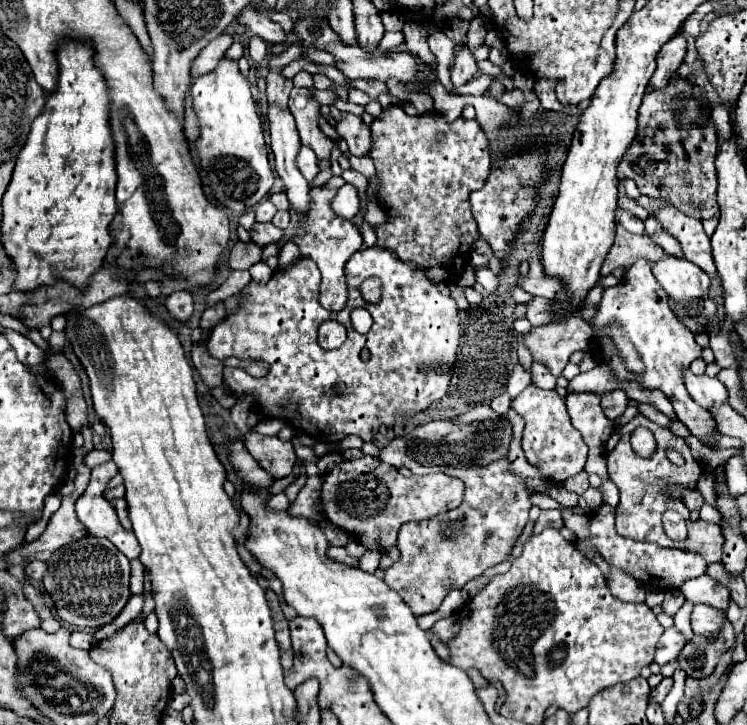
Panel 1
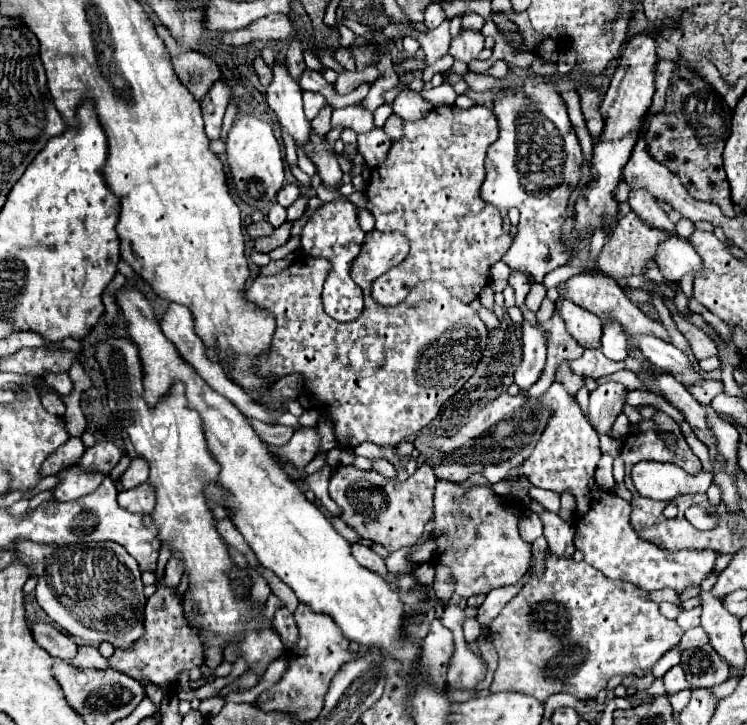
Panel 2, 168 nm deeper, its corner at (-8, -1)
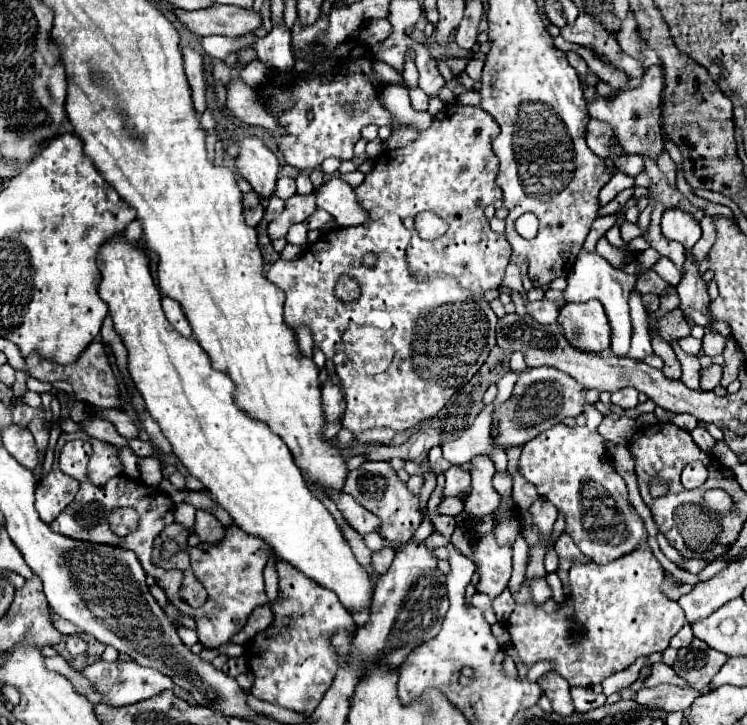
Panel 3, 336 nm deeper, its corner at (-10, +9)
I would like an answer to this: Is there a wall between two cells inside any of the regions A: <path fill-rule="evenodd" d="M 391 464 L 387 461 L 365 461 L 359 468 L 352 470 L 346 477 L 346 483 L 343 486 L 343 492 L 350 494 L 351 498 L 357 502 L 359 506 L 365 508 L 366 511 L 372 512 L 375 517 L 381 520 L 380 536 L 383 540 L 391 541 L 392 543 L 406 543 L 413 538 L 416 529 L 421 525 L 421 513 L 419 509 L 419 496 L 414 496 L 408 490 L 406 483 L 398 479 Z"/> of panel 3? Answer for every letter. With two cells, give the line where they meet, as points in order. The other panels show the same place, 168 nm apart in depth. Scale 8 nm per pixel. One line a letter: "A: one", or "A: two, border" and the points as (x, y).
A: one

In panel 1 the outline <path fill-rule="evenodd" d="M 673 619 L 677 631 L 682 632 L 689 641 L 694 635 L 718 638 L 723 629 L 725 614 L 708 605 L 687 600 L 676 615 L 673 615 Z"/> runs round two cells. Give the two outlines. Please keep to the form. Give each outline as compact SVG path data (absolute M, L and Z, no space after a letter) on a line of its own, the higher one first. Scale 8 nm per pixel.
M685 601L682 608L677 611L676 615L673 615L674 626L677 628L677 631L680 631L684 634L687 641L693 639L695 635L692 633L691 626L691 614L695 603L693 601Z
M695 604L691 614L692 633L705 638L718 638L723 629L725 614L716 608L703 604Z

